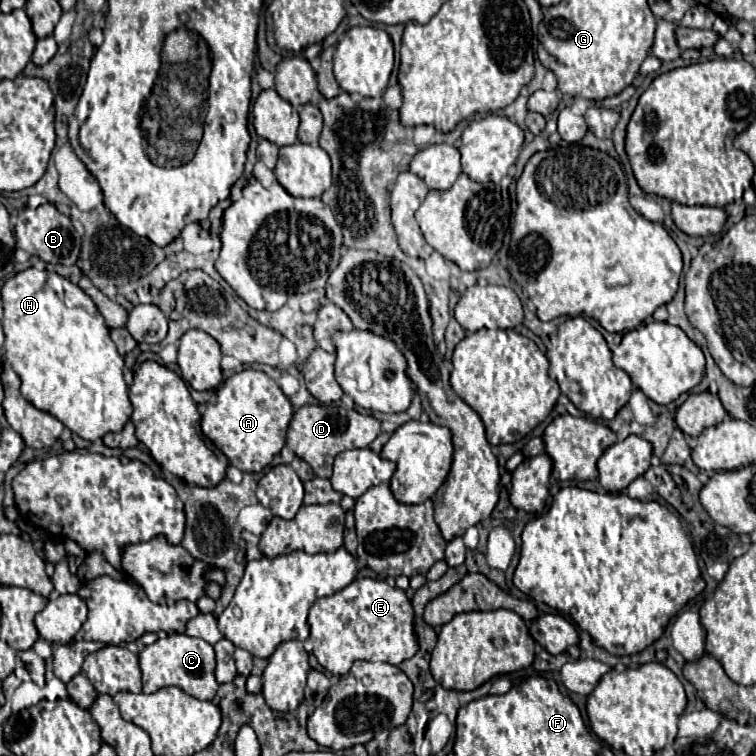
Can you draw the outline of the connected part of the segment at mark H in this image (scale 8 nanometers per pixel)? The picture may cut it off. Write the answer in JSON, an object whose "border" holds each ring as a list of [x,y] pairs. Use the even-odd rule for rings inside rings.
{"border":[[[34,267],[16,273],[2,287],[2,307],[4,307],[4,351],[6,361],[12,365],[20,377],[20,393],[36,409],[50,413],[74,435],[94,441],[106,433],[118,433],[132,415],[132,405],[128,401],[128,387],[124,383],[122,367],[124,359],[116,351],[110,339],[104,317],[92,303],[92,299],[66,277],[50,271],[38,271]]]}

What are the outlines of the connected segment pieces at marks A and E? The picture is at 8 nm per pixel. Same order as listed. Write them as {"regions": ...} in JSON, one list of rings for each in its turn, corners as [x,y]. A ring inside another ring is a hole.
{"regions":[[[[244,369],[224,381],[208,399],[202,415],[202,433],[228,457],[240,471],[262,471],[286,443],[286,429],[292,419],[292,403],[262,371]]],[[[354,579],[348,587],[340,589],[338,593],[330,597],[318,599],[310,613],[308,613],[308,625],[310,625],[310,641],[314,645],[312,653],[316,655],[318,663],[328,669],[332,675],[344,675],[348,673],[352,661],[366,659],[366,661],[382,661],[400,665],[404,659],[416,655],[416,633],[412,629],[414,625],[414,611],[410,605],[410,599],[406,593],[398,587],[390,587],[386,581],[376,579]]]]}

